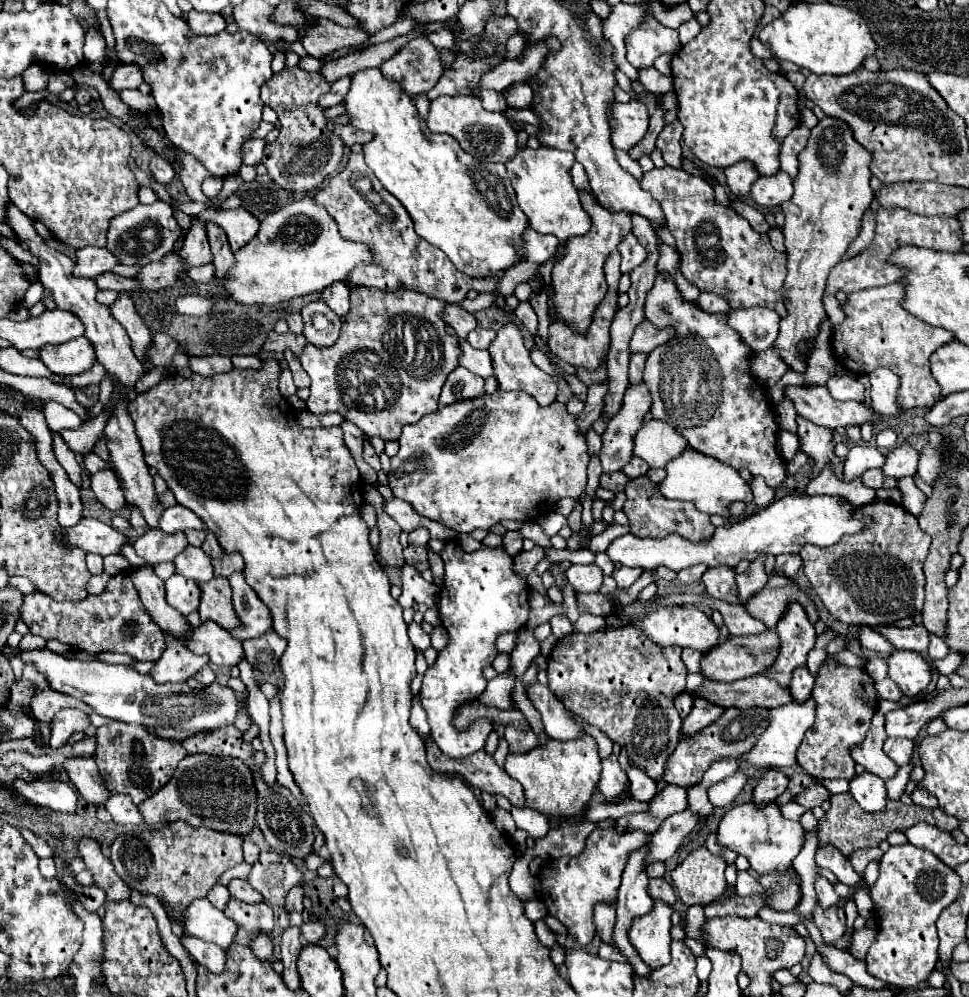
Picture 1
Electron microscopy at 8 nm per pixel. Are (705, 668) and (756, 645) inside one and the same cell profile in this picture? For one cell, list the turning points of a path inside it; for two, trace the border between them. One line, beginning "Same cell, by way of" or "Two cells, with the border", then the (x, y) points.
Same cell, by way of (741, 641)

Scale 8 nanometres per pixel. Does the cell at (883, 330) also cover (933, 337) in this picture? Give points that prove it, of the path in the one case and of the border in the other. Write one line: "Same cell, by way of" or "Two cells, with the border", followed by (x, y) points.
Same cell, by way of (909, 334)

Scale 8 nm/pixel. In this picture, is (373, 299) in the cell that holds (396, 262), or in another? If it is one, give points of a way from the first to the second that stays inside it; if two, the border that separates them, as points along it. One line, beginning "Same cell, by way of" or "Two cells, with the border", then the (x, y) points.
Two cells, with the border (351, 286), (366, 286), (366, 288), (380, 289), (384, 292), (411, 290), (430, 296), (430, 298), (444, 300), (447, 304)

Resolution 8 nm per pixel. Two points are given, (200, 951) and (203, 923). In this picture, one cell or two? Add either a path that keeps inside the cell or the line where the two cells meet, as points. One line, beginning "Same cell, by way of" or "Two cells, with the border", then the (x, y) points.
Two cells, with the border (184, 935), (198, 936), (199, 939), (206, 940), (206, 942), (217, 944), (226, 953)

